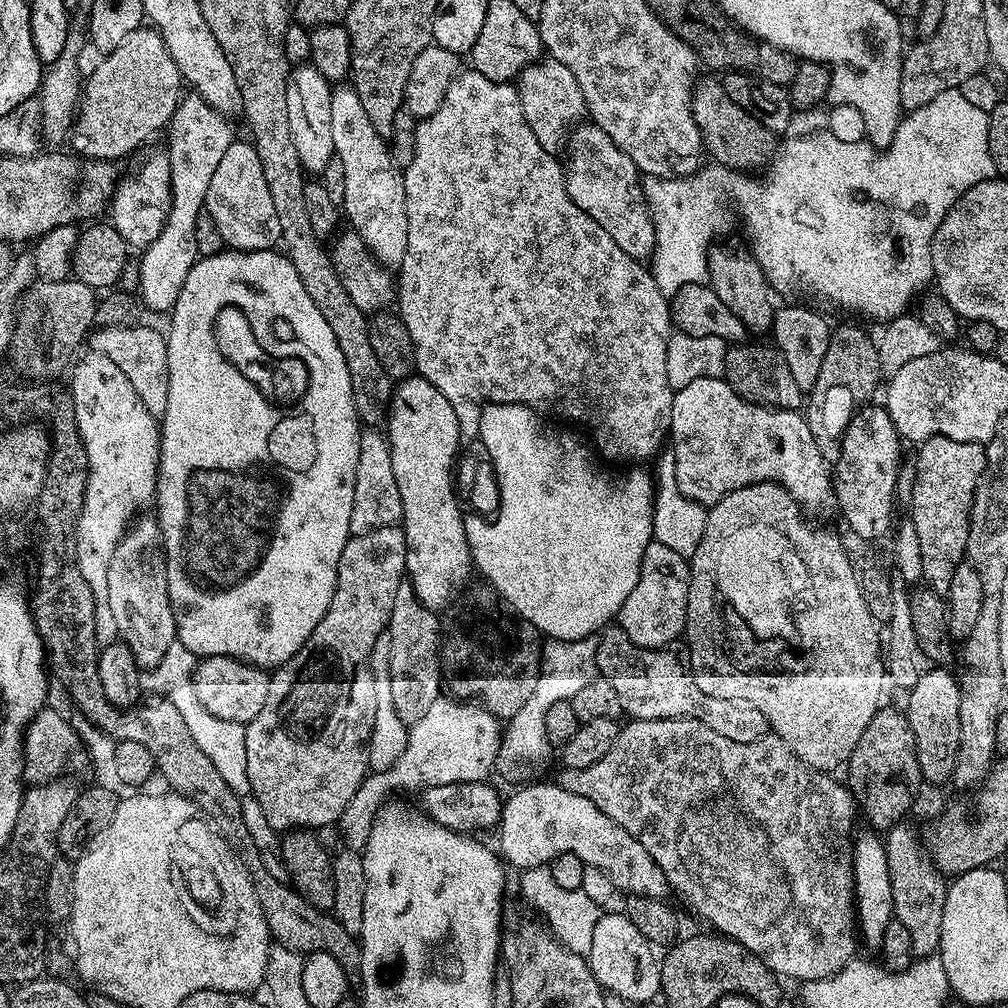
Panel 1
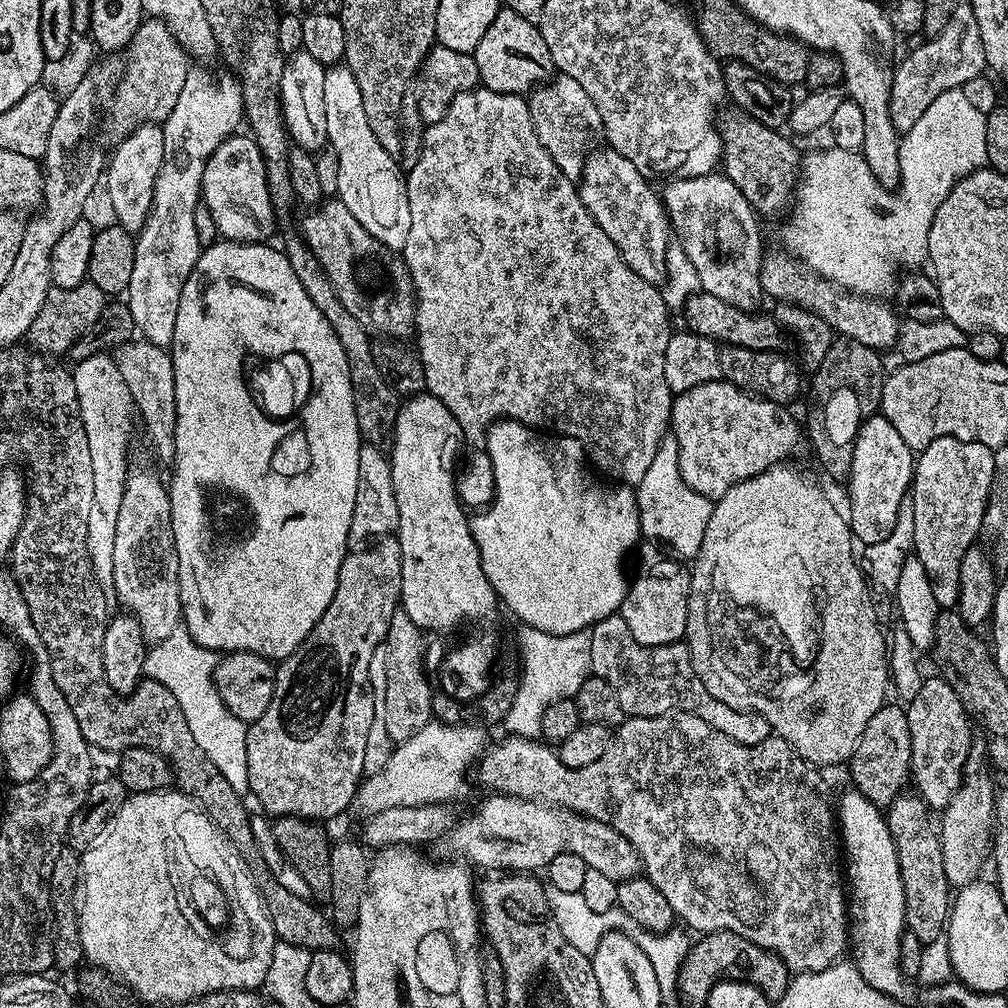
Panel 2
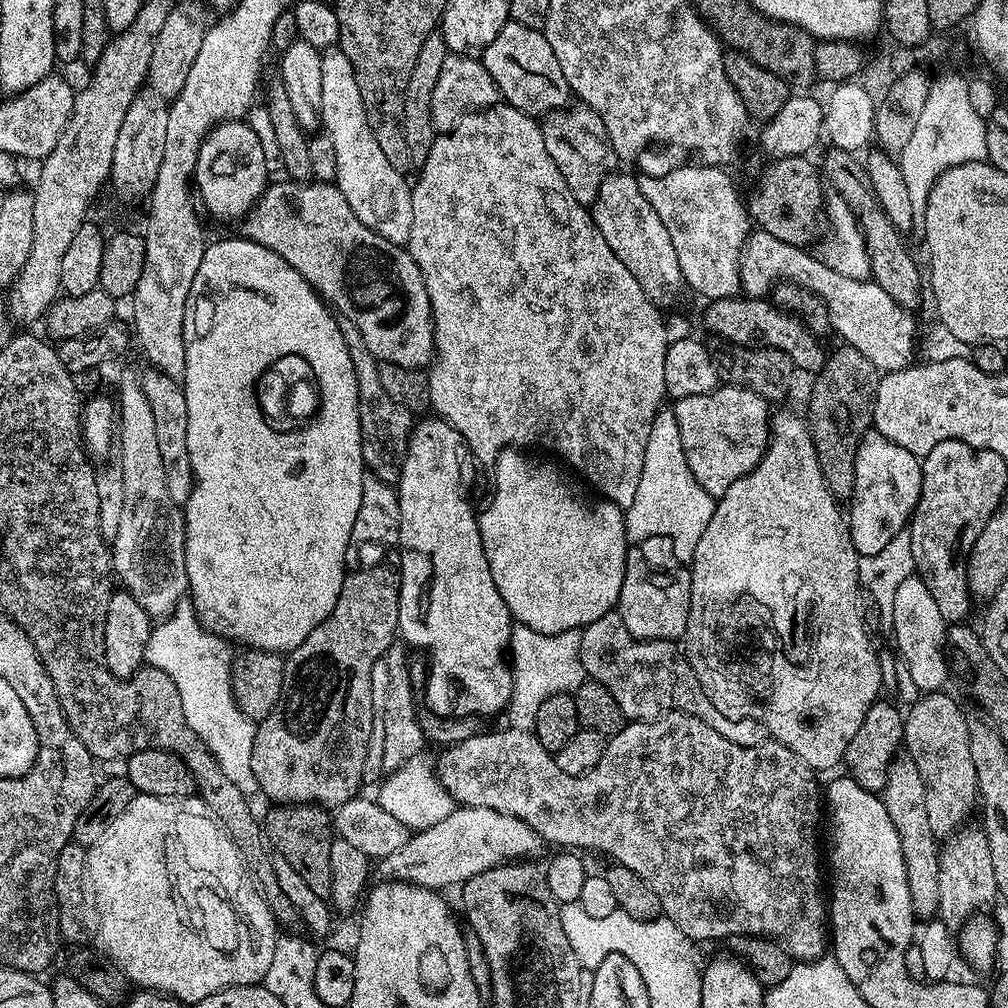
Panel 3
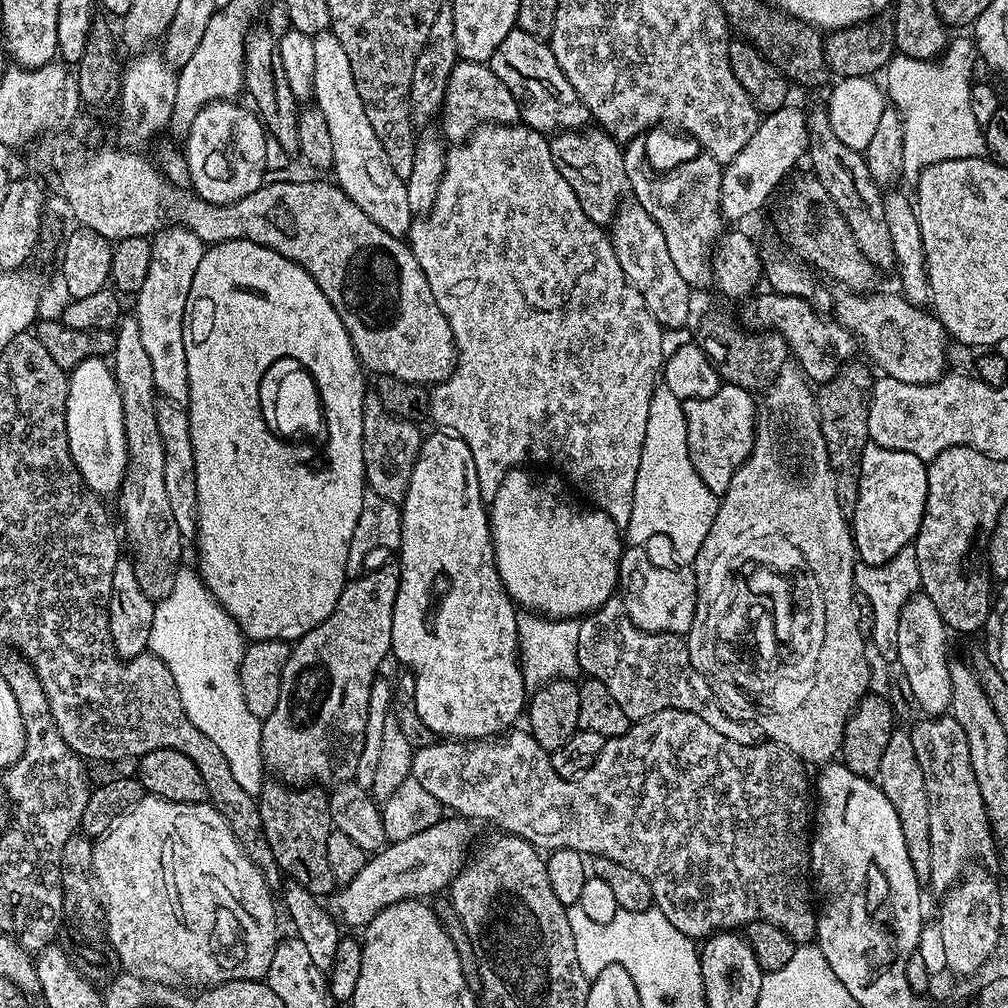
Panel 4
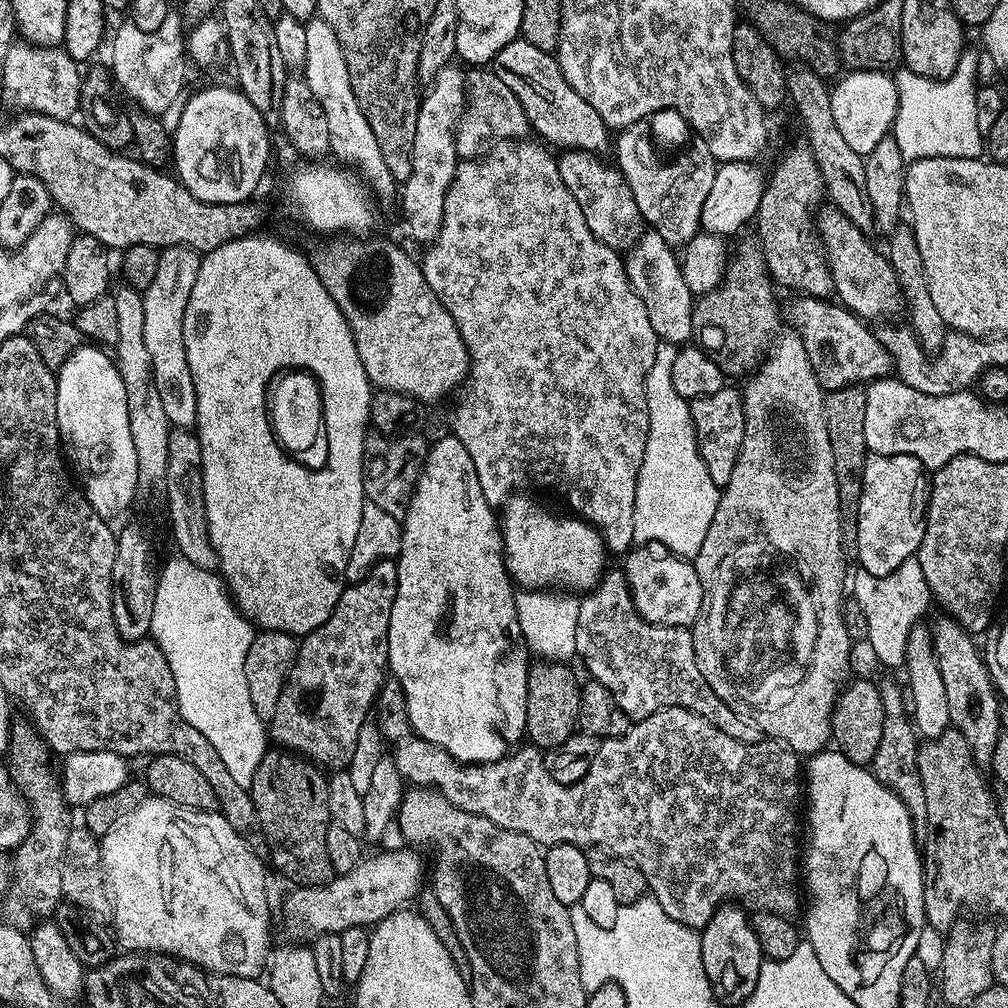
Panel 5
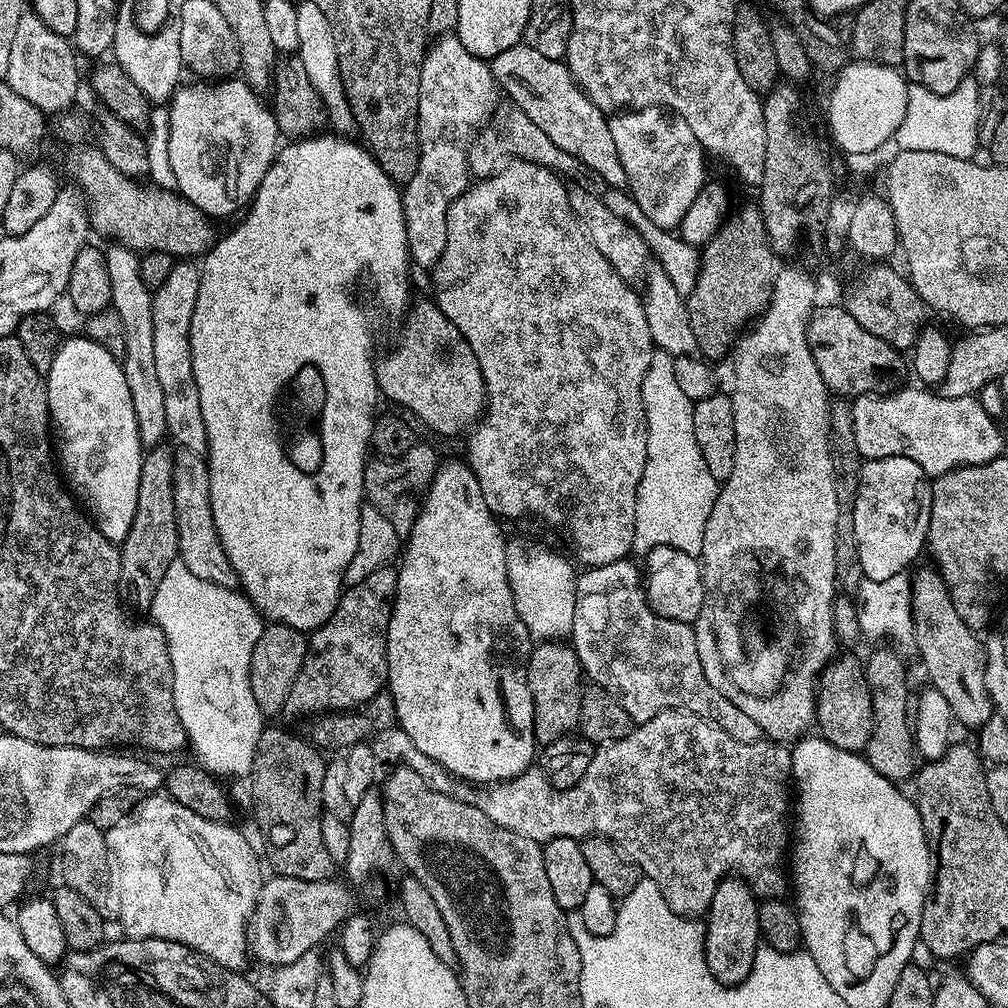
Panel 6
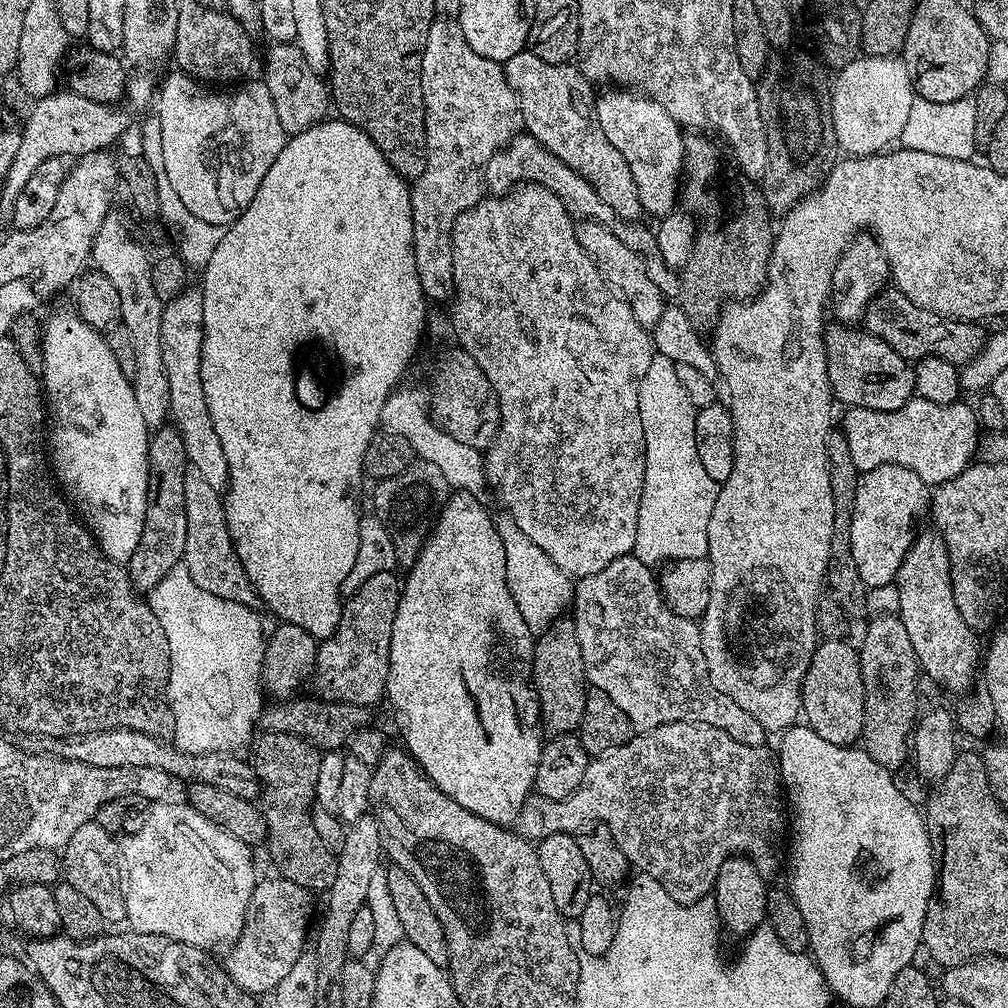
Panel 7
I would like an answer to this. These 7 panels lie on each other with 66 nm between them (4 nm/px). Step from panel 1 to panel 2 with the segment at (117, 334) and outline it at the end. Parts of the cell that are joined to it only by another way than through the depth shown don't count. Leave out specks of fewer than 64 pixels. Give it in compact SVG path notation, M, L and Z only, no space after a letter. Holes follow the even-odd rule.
M136 338L133 344L124 342L114 352L118 370L122 374L122 382L126 382L126 390L130 390L130 398L135 411L144 419L144 428L148 431L148 440L156 451L158 459L164 466L171 465L176 459L174 446L174 426L178 418L178 406L174 402L174 366L169 351L159 348L149 340Z

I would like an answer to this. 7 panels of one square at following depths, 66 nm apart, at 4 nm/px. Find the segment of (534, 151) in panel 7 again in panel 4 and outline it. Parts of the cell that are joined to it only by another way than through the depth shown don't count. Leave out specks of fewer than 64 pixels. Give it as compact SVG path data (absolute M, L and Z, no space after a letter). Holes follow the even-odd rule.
M457 59L446 86L442 115L438 120L438 124L440 122L444 127L443 139L449 145L464 143L481 124L514 124L519 120L520 104L514 94L506 90L506 82L502 82L502 78L498 78L487 63Z

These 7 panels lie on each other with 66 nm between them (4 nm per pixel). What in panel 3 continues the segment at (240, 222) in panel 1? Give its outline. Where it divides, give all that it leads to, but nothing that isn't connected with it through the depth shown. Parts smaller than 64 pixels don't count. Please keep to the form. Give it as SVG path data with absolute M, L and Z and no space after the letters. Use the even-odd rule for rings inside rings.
M229 118L216 125L198 150L194 188L199 199L208 207L209 217L239 221L258 202L270 183L268 160L263 156L264 144L260 136L244 124L243 119Z

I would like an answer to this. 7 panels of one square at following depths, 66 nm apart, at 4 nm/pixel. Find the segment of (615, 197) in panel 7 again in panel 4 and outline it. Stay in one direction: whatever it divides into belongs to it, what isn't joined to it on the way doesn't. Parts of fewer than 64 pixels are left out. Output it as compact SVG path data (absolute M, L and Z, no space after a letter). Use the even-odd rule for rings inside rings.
M515 27L510 34L506 34L502 46L494 50L490 67L494 74L498 74L498 78L502 78L502 82L506 82L506 90L510 90L510 94L514 94L514 98L520 104L520 120L535 132L556 134L561 130L580 130L589 123L588 107L580 101L574 86L570 86L566 74L562 74L562 66L558 66L551 47L545 41Z

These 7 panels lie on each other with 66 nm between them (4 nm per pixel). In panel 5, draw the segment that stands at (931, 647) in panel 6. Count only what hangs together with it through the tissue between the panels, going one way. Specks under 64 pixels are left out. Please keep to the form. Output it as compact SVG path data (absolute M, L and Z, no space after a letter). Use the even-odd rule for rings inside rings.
M937 615L936 621L931 621L930 631L932 634L932 646L934 648L934 658L938 664L938 674L942 674L942 683L946 686L946 702L950 705L950 725L955 731L966 738L966 742L972 747L972 753L977 764L988 766L992 763L994 746L1002 734L1000 728L1000 707L1002 701L997 693L996 685L992 683L992 675L988 673L988 665L985 657L980 657L980 652L976 649L973 633L967 632L958 622L954 622L949 616Z

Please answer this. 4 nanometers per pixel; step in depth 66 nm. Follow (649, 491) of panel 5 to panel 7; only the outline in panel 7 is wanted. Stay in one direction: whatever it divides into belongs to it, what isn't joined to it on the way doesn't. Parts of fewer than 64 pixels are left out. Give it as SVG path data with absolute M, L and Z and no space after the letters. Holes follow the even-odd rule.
M653 355L646 374L638 386L638 410L642 414L642 434L646 454L646 474L638 506L638 534L634 555L643 564L707 557L710 514L720 493L720 485L702 467L694 422L698 409L678 379L676 363L670 358Z

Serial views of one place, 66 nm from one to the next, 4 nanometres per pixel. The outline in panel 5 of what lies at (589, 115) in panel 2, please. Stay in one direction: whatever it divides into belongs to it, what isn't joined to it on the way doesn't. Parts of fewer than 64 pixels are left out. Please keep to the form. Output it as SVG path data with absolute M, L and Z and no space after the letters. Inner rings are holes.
M564 150L559 153L556 165L562 174L562 182L566 182L566 190L574 194L574 202L578 202L582 218L586 218L586 226L590 226L594 238L624 254L639 242L642 235L640 211L620 169L615 166L607 168L600 159L595 152Z

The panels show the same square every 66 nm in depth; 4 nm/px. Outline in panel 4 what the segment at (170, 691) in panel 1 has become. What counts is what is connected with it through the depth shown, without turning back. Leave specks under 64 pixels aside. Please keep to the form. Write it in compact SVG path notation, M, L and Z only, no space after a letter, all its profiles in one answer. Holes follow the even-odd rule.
M181 567L174 578L170 594L155 601L154 626L150 626L148 647L174 674L184 713L222 750L238 786L246 794L259 797L266 782L262 758L261 721L250 714L242 698L240 663L244 657L246 637L232 615L210 594L199 571Z

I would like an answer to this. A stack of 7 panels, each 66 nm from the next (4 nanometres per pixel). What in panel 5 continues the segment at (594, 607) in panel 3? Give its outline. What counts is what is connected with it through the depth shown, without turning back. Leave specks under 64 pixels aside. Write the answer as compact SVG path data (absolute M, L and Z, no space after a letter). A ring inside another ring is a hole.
M513 494L503 504L499 522L504 536L504 561L509 576L521 589L544 590L555 585L572 594L587 594L600 583L606 571L606 549L600 531L587 522L575 528L577 517L567 515L555 516L528 494Z

